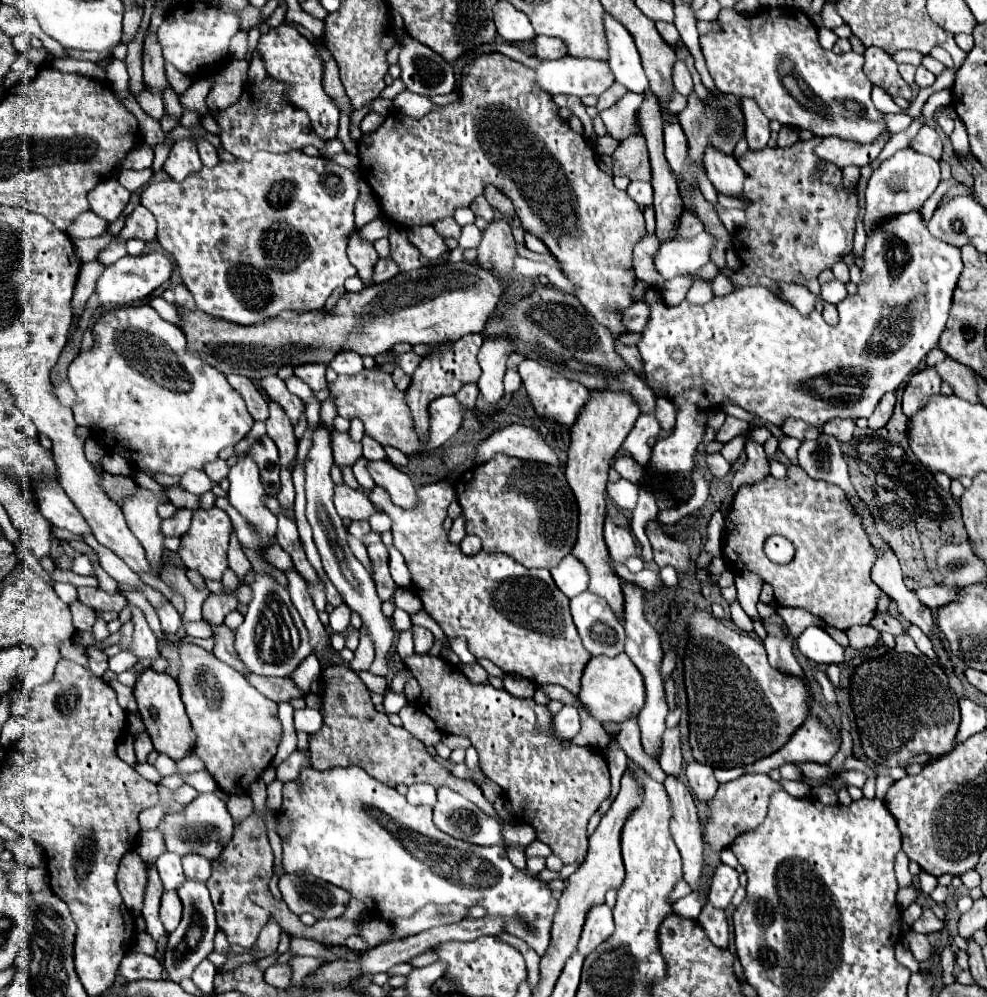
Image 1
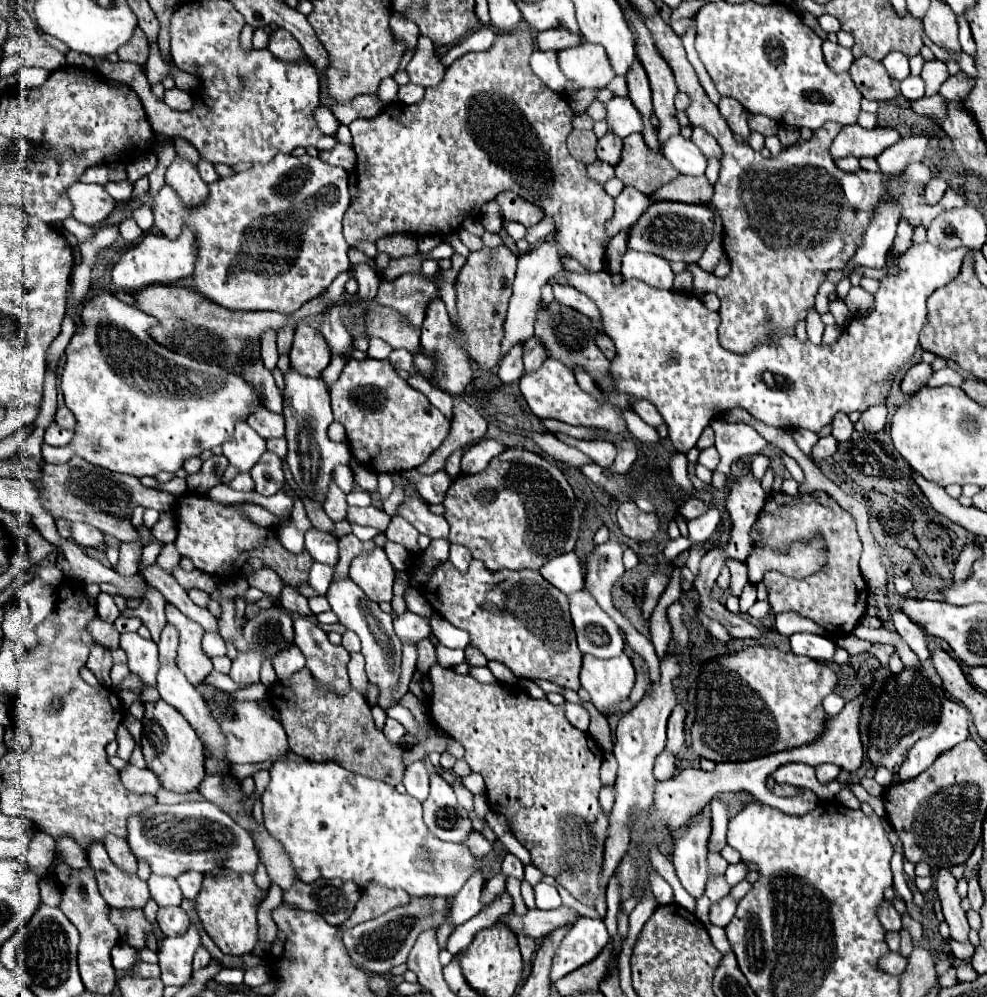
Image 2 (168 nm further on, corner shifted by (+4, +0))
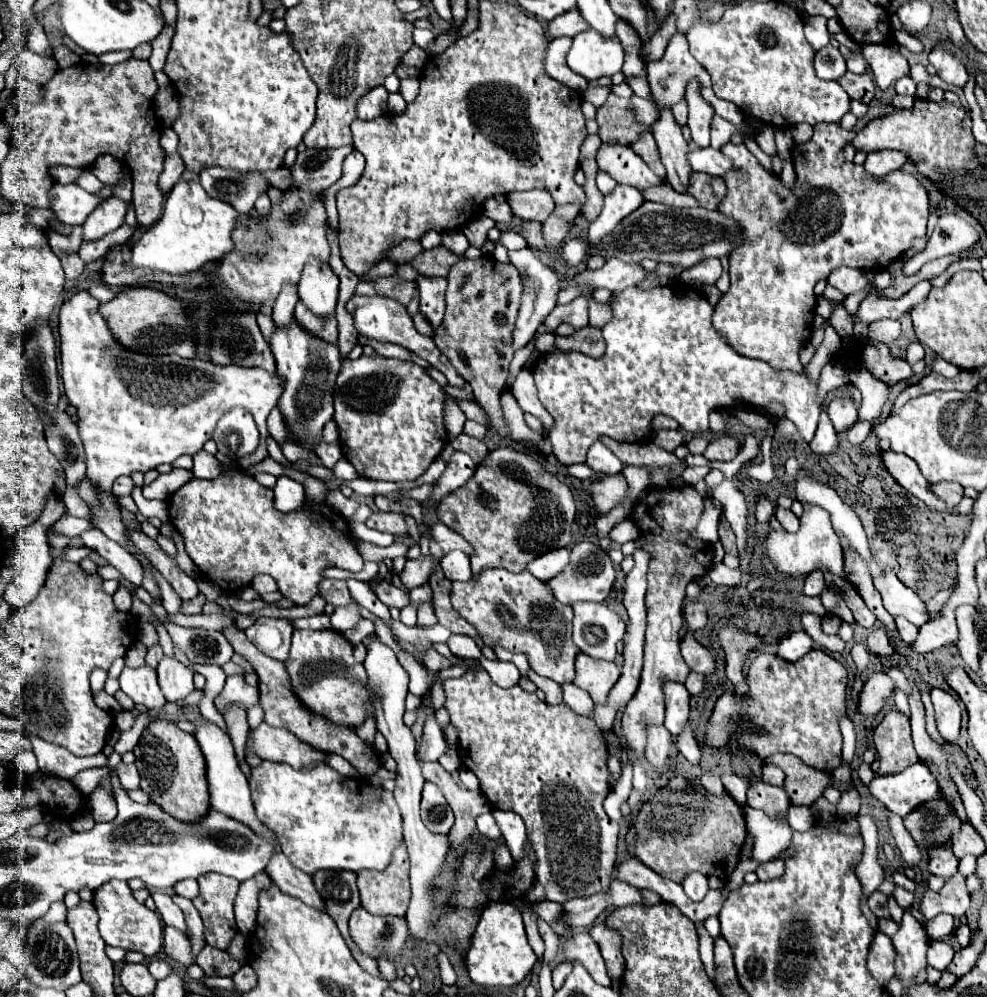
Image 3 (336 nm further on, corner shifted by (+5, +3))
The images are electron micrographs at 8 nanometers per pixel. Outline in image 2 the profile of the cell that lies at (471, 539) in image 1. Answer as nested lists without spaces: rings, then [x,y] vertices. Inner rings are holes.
[[[451,545],[451,555],[449,561],[459,569],[459,571],[467,571],[469,563],[471,563],[471,553],[463,547],[463,545]]]

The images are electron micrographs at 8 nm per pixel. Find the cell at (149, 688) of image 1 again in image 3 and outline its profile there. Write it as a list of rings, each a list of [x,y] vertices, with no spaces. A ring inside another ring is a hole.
[[[154,720],[140,736],[134,748],[136,768],[140,774],[140,790],[150,796],[166,814],[182,822],[196,822],[210,810],[210,792],[206,782],[206,764],[200,746],[192,734],[178,730],[172,722]]]

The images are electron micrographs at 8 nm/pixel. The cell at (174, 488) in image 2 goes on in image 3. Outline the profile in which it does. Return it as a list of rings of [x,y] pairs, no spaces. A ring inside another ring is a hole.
[[[121,476],[115,480],[112,490],[116,496],[126,496],[131,495],[134,486],[130,476]]]

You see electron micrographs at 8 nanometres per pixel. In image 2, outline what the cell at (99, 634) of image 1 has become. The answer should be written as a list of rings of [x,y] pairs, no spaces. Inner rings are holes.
[[[95,643],[91,647],[89,659],[87,659],[87,667],[95,673],[95,677],[99,679],[99,683],[103,687],[111,687],[111,679],[109,679],[109,671],[111,671],[113,659],[111,659],[111,651],[107,651],[105,647],[101,647],[99,643]]]

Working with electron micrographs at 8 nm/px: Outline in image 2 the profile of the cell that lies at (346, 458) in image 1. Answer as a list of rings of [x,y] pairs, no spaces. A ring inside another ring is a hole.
[[[337,465],[333,469],[333,481],[345,491],[349,493],[353,489],[353,471],[349,469],[349,465]]]

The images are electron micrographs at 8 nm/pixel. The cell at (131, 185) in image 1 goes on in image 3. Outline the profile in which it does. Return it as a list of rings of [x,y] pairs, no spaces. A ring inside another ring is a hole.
[[[84,170],[84,172],[74,180],[74,184],[78,184],[78,186],[82,186],[82,188],[90,190],[92,194],[94,194],[94,192],[98,192],[98,190],[102,188],[102,182],[100,182],[92,172],[88,172],[88,170]]]

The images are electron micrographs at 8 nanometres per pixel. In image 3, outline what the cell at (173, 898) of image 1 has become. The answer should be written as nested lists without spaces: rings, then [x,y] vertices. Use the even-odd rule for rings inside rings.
[[[170,926],[164,928],[164,952],[168,958],[180,962],[182,966],[190,966],[196,962],[186,936],[182,932],[178,932],[176,928],[170,928]]]

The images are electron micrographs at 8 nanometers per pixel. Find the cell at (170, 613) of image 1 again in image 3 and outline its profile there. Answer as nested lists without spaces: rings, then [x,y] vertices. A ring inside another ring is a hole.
[[[162,658],[158,664],[158,686],[166,702],[178,702],[182,708],[188,708],[184,698],[194,690],[192,670],[174,658]]]

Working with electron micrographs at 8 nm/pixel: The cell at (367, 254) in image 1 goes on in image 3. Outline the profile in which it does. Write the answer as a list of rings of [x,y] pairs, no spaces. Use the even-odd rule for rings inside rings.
[[[354,296],[350,298],[350,302],[346,302],[346,310],[352,314],[354,318],[354,326],[358,330],[358,334],[366,336],[366,338],[374,338],[378,342],[390,342],[396,346],[402,346],[414,354],[418,354],[420,358],[428,360],[434,368],[438,368],[450,382],[450,386],[462,388],[464,386],[464,378],[456,374],[454,366],[450,364],[448,358],[444,358],[444,354],[436,348],[432,338],[426,338],[422,334],[418,334],[418,330],[414,328],[412,318],[406,314],[406,308],[390,298],[382,298],[382,296]]]

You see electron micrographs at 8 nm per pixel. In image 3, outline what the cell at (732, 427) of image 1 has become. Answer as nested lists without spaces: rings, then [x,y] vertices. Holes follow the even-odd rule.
[[[698,434],[698,436],[694,436],[686,446],[688,446],[690,454],[702,454],[702,452],[706,450],[706,446],[708,446],[708,438],[702,436],[702,434]]]

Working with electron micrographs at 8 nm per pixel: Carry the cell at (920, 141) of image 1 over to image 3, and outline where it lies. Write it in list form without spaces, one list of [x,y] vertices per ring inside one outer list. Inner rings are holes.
[[[880,150],[880,152],[870,152],[866,162],[864,162],[864,170],[870,176],[886,176],[898,168],[902,168],[902,164],[906,162],[906,156],[898,150]]]

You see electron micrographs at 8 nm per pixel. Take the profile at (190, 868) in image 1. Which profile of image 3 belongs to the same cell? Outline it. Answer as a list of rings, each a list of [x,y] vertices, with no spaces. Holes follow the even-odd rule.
[[[192,878],[182,880],[182,882],[174,884],[174,892],[176,892],[178,896],[184,896],[184,898],[190,898],[190,900],[192,900],[192,898],[198,896],[198,882],[192,880]]]

